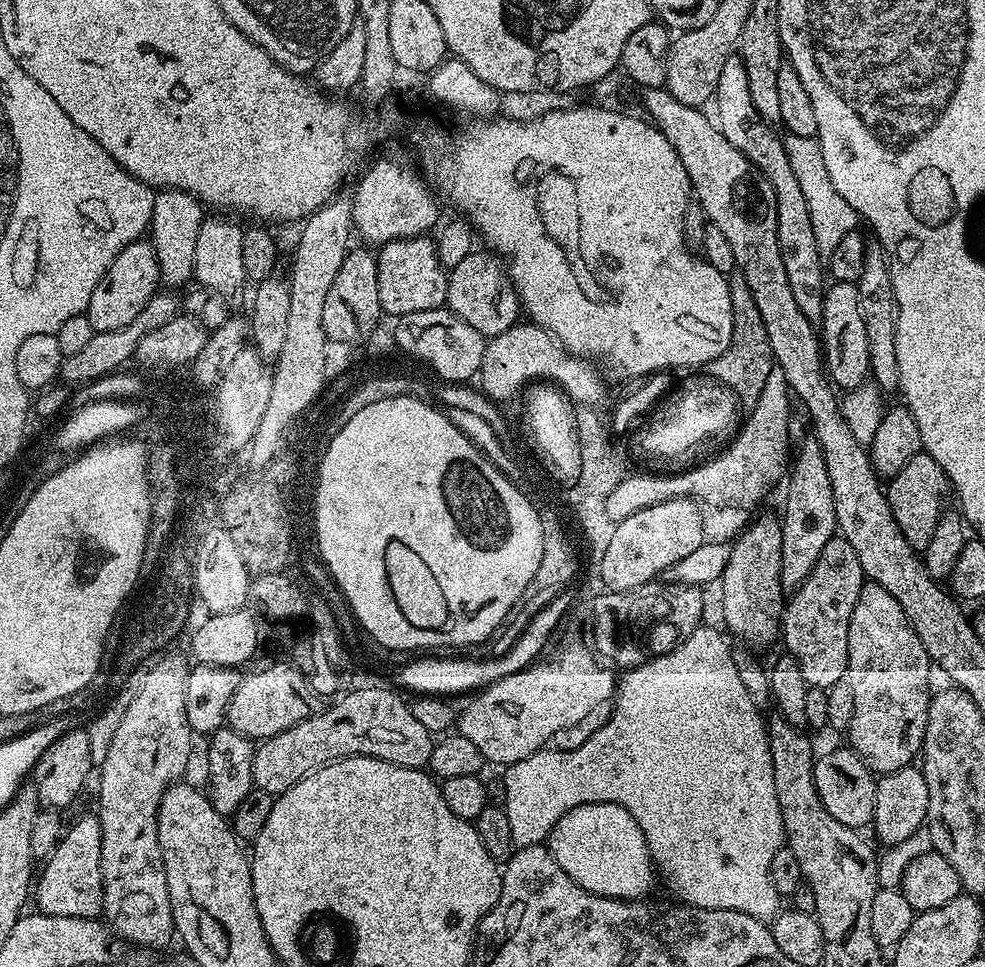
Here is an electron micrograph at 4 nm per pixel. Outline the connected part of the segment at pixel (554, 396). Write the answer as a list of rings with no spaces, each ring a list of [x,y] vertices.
[[[534,382],[525,391],[526,420],[536,452],[545,473],[562,478],[565,485],[575,483],[581,473],[581,450],[578,434],[582,431],[576,420],[577,409],[563,389],[550,382]]]

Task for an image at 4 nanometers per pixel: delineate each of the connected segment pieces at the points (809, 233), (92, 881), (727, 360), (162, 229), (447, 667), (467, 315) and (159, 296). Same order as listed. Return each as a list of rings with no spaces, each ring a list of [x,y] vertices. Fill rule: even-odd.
[[[739,55],[726,58],[726,64],[722,66],[715,104],[714,120],[726,142],[730,142],[734,150],[742,150],[742,154],[746,154],[774,190],[778,210],[778,250],[782,254],[782,266],[786,266],[786,278],[790,282],[794,302],[798,302],[802,314],[809,318],[819,317],[826,291],[826,264],[818,250],[810,206],[806,206],[806,194],[802,194],[802,186],[798,186],[798,177],[794,175],[794,166],[790,166],[781,133],[776,133],[769,121],[760,118],[754,98],[750,98],[750,80],[746,78],[746,66]]]
[[[99,815],[80,816],[73,824],[65,827],[56,849],[43,861],[38,879],[34,884],[34,904],[39,911],[62,918],[97,919],[104,911],[104,891],[102,890],[102,826]]]
[[[735,271],[727,277],[727,282],[732,307],[732,339],[730,347],[714,364],[715,367],[729,368],[729,372],[726,372],[726,386],[732,386],[738,392],[738,414],[744,418],[756,405],[758,394],[762,394],[762,386],[766,382],[768,371],[774,366],[774,361],[770,350],[770,337],[766,335],[762,314],[758,314],[754,294],[750,286],[746,286],[746,278],[742,278],[742,274]]]
[[[166,188],[156,192],[150,225],[150,243],[156,251],[161,281],[169,289],[176,290],[179,284],[193,279],[194,250],[198,243],[198,230],[202,230],[204,219],[205,205],[190,193],[177,188]]]
[[[567,588],[555,596],[554,600],[548,602],[531,617],[523,634],[512,644],[508,653],[496,656],[494,659],[483,658],[422,658],[418,656],[409,660],[398,672],[399,682],[406,688],[414,690],[413,693],[423,695],[467,694],[483,690],[494,681],[508,677],[510,674],[518,673],[535,663],[539,656],[545,651],[550,636],[569,610],[574,602],[573,589]]]
[[[473,250],[458,262],[448,272],[448,289],[446,290],[447,309],[466,326],[474,326],[478,334],[491,338],[502,334],[502,330],[510,330],[518,323],[522,316],[520,299],[516,293],[516,287],[512,285],[508,277],[506,265],[499,256],[491,251]]]
[[[168,290],[157,291],[155,296],[146,302],[142,314],[130,322],[130,326],[122,326],[122,330],[110,330],[109,332],[93,332],[90,342],[78,354],[70,354],[64,357],[60,367],[59,379],[68,386],[83,386],[92,380],[110,375],[112,372],[121,371],[127,360],[131,361],[136,354],[138,342],[150,334],[150,330],[158,330],[158,326],[166,326],[181,311],[182,304],[179,299],[175,300],[173,293]],[[65,380],[65,381],[64,381]]]

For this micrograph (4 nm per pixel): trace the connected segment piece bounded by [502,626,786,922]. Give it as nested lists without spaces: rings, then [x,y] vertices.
[[[698,626],[685,636],[677,648],[669,648],[659,656],[645,659],[645,664],[632,668],[619,681],[614,693],[615,700],[611,705],[612,717],[593,734],[589,740],[581,742],[577,748],[569,752],[548,752],[541,750],[530,754],[517,764],[507,765],[503,777],[506,784],[506,802],[502,805],[505,814],[510,818],[510,834],[516,848],[525,848],[535,844],[544,844],[552,827],[570,810],[583,804],[617,804],[626,810],[638,822],[642,834],[646,838],[646,846],[652,855],[652,863],[658,869],[659,875],[672,883],[683,903],[693,908],[738,910],[750,914],[756,920],[771,921],[781,909],[782,898],[774,890],[774,882],[770,882],[770,861],[779,848],[785,847],[786,837],[782,810],[778,806],[778,794],[774,794],[774,766],[770,762],[770,742],[768,741],[768,725],[763,711],[754,706],[746,687],[742,686],[741,676],[731,657],[733,645],[724,641],[725,633],[719,627],[704,628]]]

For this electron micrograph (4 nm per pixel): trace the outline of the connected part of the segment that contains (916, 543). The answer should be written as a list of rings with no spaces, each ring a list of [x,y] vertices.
[[[921,450],[887,481],[886,491],[888,505],[894,514],[894,522],[898,522],[898,530],[902,530],[902,538],[910,542],[914,551],[922,554],[926,546],[930,546],[930,538],[934,538],[934,530],[946,508],[944,495],[950,492],[948,475],[942,466],[938,466],[938,462],[934,462],[934,458],[930,458],[928,452]]]

